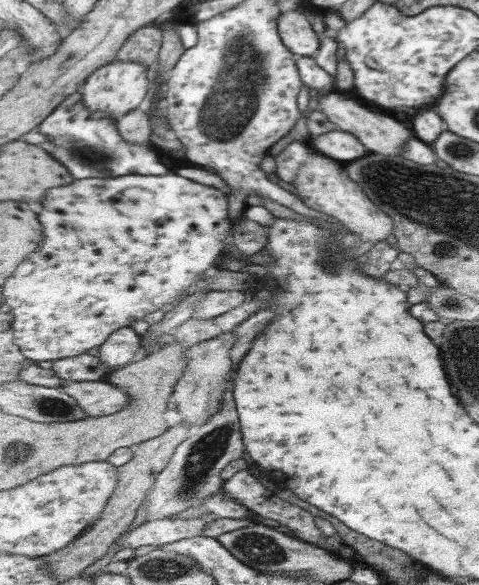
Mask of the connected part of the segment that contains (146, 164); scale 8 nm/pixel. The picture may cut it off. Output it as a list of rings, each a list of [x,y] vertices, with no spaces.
[[[78,91],[53,108],[38,130],[55,146],[54,157],[58,157],[58,161],[70,170],[77,180],[107,179],[130,173],[166,175],[168,167],[160,161],[156,151],[127,142],[118,129],[118,122],[110,112],[91,110],[85,104],[81,91]]]

